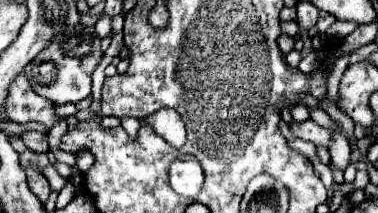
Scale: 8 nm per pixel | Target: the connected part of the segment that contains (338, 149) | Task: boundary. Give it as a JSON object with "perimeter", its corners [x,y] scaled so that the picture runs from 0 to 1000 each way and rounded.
{"perimeter":[[[878,624],[878,700],[873,700],[873,775],[889,793],[915,793],[926,775],[926,671],[905,624]]]}

